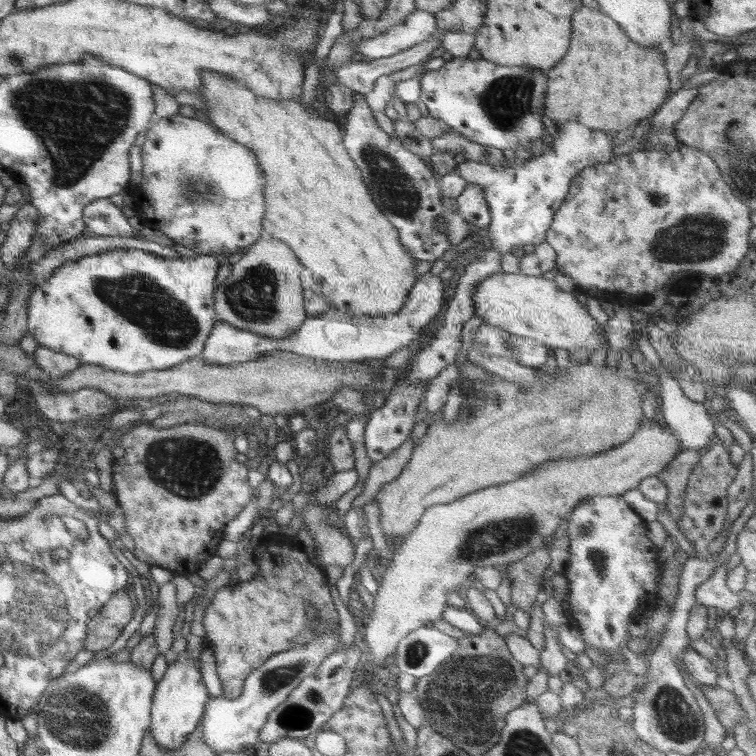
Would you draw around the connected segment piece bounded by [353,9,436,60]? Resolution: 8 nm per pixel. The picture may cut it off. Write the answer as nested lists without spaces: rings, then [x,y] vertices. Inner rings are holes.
[[[415,9],[403,23],[390,27],[385,33],[369,38],[355,40],[356,53],[364,58],[380,59],[394,56],[414,44],[420,44],[436,32],[436,15],[432,11]]]

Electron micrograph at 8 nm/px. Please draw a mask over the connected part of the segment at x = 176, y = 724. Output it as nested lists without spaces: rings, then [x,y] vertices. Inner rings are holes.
[[[186,652],[180,654],[177,661],[168,664],[164,674],[157,682],[153,695],[148,734],[161,750],[177,750],[200,724],[210,695],[202,680],[200,666]]]

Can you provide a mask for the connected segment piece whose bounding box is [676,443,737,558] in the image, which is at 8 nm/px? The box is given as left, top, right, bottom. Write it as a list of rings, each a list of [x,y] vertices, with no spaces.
[[[720,443],[708,446],[703,452],[701,460],[693,469],[687,484],[684,505],[684,514],[676,520],[678,528],[692,543],[697,551],[694,558],[711,558],[708,545],[720,535],[728,513],[728,488],[737,476],[737,467],[730,461],[728,448]]]

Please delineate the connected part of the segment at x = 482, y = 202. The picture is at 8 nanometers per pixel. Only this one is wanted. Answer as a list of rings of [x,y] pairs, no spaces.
[[[467,184],[462,194],[456,198],[459,214],[473,227],[487,227],[491,221],[488,202],[484,198],[484,192],[476,184]]]

